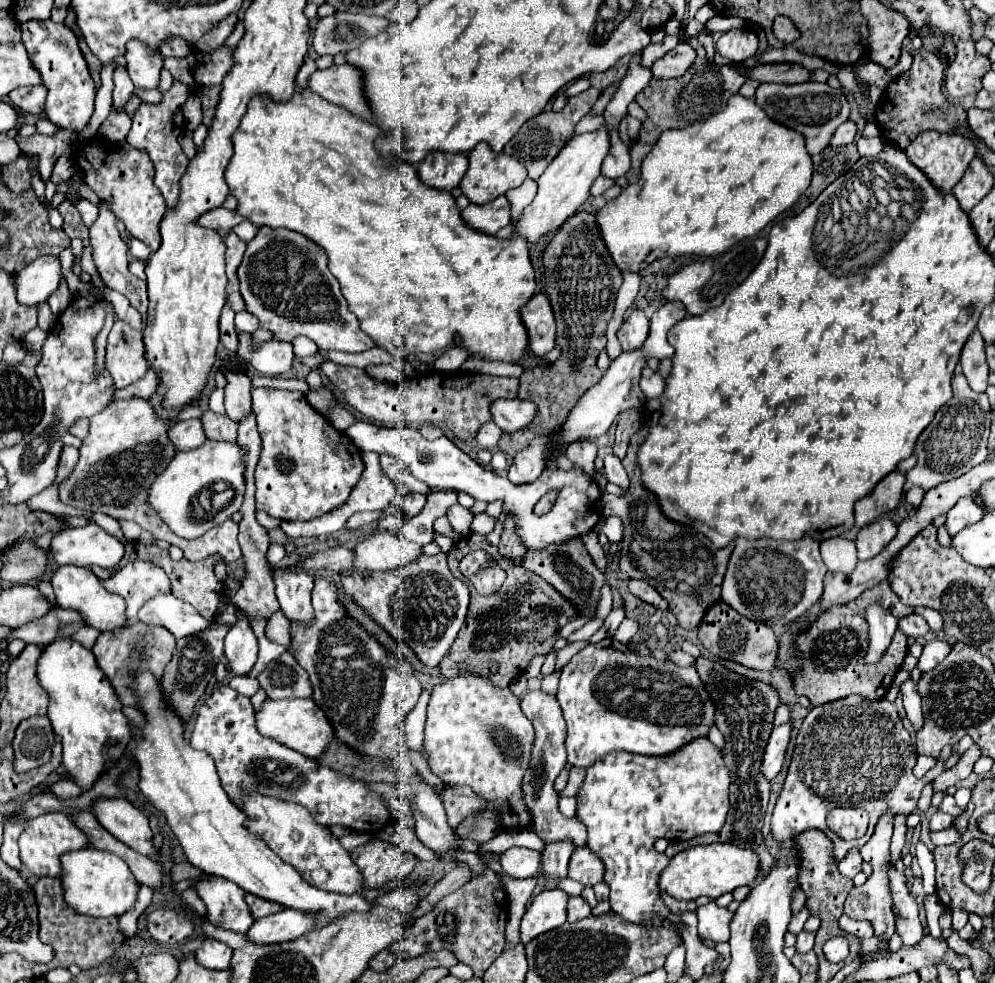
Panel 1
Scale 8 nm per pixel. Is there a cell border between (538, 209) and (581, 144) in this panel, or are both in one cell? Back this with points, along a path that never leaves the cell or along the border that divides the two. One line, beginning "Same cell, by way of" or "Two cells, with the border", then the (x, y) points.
Same cell, by way of (559, 179)

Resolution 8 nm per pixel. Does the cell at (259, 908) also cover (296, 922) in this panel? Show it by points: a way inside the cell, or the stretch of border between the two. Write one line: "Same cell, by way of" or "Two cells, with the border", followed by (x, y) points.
Two cells, with the border (255, 920), (263, 919), (264, 917), (269, 917), (270, 915), (275, 915), (276, 913), (283, 911), (283, 908)

